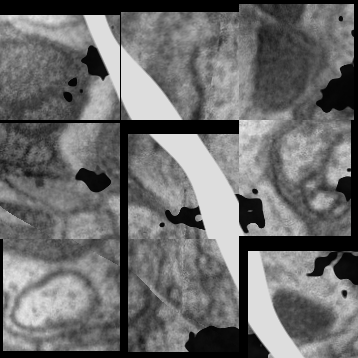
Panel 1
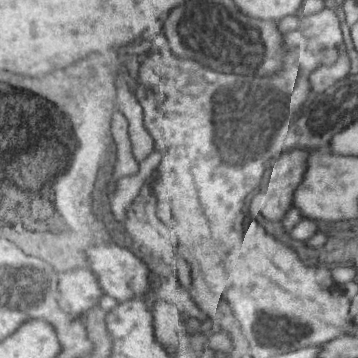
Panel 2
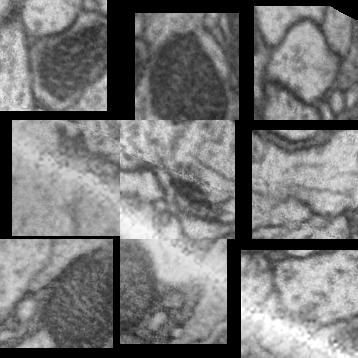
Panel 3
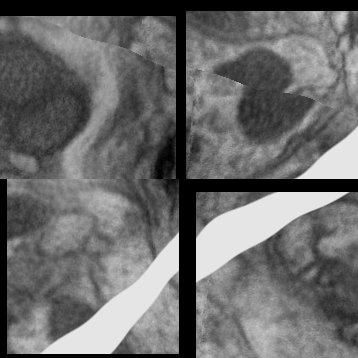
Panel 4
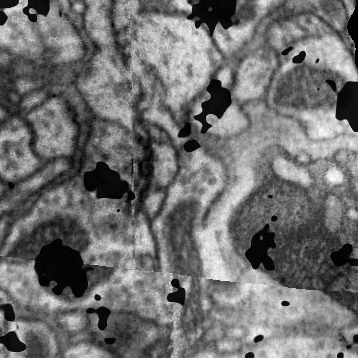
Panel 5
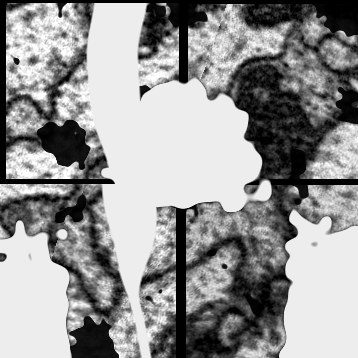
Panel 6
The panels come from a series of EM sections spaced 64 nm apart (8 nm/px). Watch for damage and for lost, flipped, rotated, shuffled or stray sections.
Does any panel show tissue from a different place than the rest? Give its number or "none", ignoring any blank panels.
6

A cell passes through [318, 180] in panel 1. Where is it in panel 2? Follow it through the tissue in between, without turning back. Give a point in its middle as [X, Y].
[294, 216]

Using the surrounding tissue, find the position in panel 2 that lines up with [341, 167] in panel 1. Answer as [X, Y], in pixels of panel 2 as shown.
[321, 193]

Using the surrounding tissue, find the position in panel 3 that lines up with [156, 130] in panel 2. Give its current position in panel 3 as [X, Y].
[137, 164]

